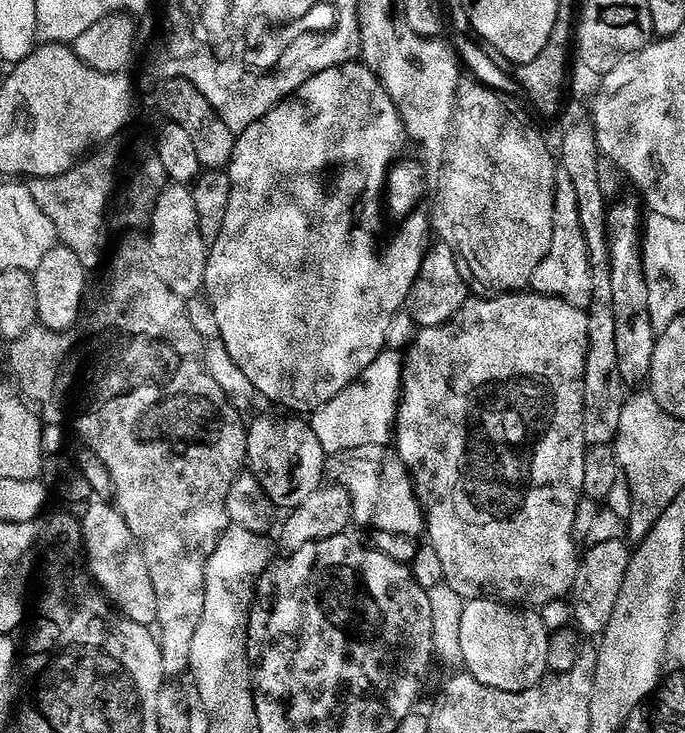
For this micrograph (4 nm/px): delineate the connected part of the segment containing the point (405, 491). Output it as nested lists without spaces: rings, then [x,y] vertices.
[[[375,444],[333,452],[326,460],[326,476],[348,492],[355,523],[369,524],[368,528],[372,530],[393,531],[394,534],[415,538],[425,531],[424,510],[420,506],[420,499],[416,497],[412,478],[395,447]]]

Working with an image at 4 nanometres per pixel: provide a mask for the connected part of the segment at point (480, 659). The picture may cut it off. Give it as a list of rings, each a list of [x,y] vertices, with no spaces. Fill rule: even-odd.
[[[485,598],[482,600],[464,600],[461,603],[462,622],[458,622],[458,642],[462,646],[463,667],[478,682],[486,686],[494,686],[494,690],[510,690],[511,688],[529,688],[545,675],[546,646],[549,630],[543,625],[539,611],[528,606],[513,606],[503,600]]]

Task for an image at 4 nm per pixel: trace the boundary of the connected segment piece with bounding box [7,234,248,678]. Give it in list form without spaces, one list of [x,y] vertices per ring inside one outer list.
[[[128,234],[116,248],[116,253],[112,257],[109,255],[106,260],[106,267],[99,273],[100,281],[96,285],[91,285],[92,297],[87,297],[82,308],[82,315],[71,328],[64,331],[58,329],[48,329],[41,323],[37,323],[26,334],[22,334],[7,345],[8,347],[8,368],[12,371],[12,376],[16,379],[15,387],[19,395],[38,413],[41,421],[45,425],[57,424],[66,426],[69,424],[82,439],[85,440],[87,451],[93,452],[106,466],[110,474],[112,483],[111,499],[114,501],[122,518],[126,518],[126,526],[130,526],[130,534],[140,544],[142,558],[146,558],[146,570],[150,574],[150,582],[154,586],[154,599],[158,605],[158,614],[154,625],[155,635],[160,641],[160,653],[162,654],[162,670],[165,677],[180,678],[190,669],[190,649],[194,630],[198,630],[198,621],[202,618],[202,602],[204,601],[204,571],[206,562],[210,554],[214,554],[214,546],[218,546],[218,538],[230,527],[226,512],[226,494],[229,493],[230,486],[238,478],[240,472],[245,467],[248,455],[246,454],[246,427],[245,417],[222,394],[218,387],[218,382],[210,378],[210,374],[204,365],[204,341],[194,326],[190,326],[190,318],[186,318],[185,297],[174,294],[166,282],[162,282],[162,274],[154,266],[152,257],[152,241],[144,234]]]

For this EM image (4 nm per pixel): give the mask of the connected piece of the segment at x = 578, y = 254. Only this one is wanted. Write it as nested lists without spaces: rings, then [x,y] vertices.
[[[561,167],[556,169],[556,185],[554,186],[554,230],[550,234],[550,250],[546,250],[546,258],[534,266],[531,291],[540,292],[543,296],[557,296],[570,306],[587,309],[590,302],[590,258],[586,252],[586,238],[582,236],[582,221],[578,218],[578,197],[574,194],[574,182],[570,182],[570,174]]]

